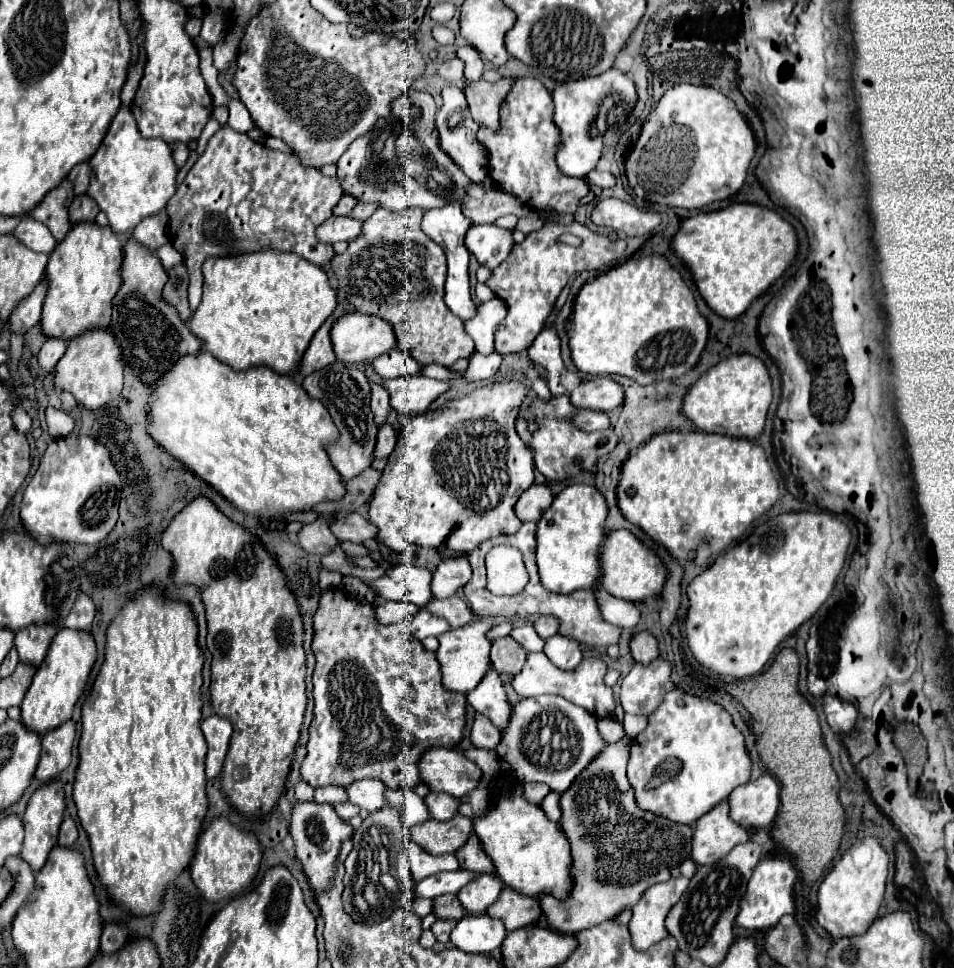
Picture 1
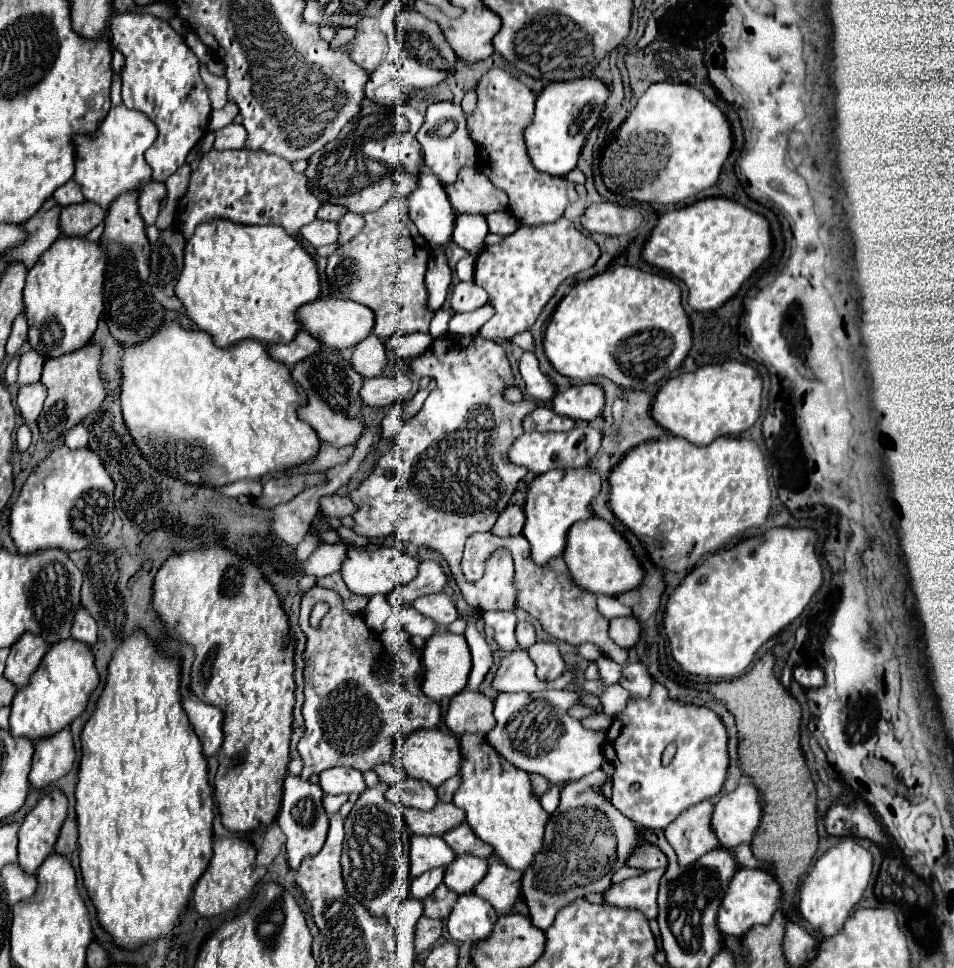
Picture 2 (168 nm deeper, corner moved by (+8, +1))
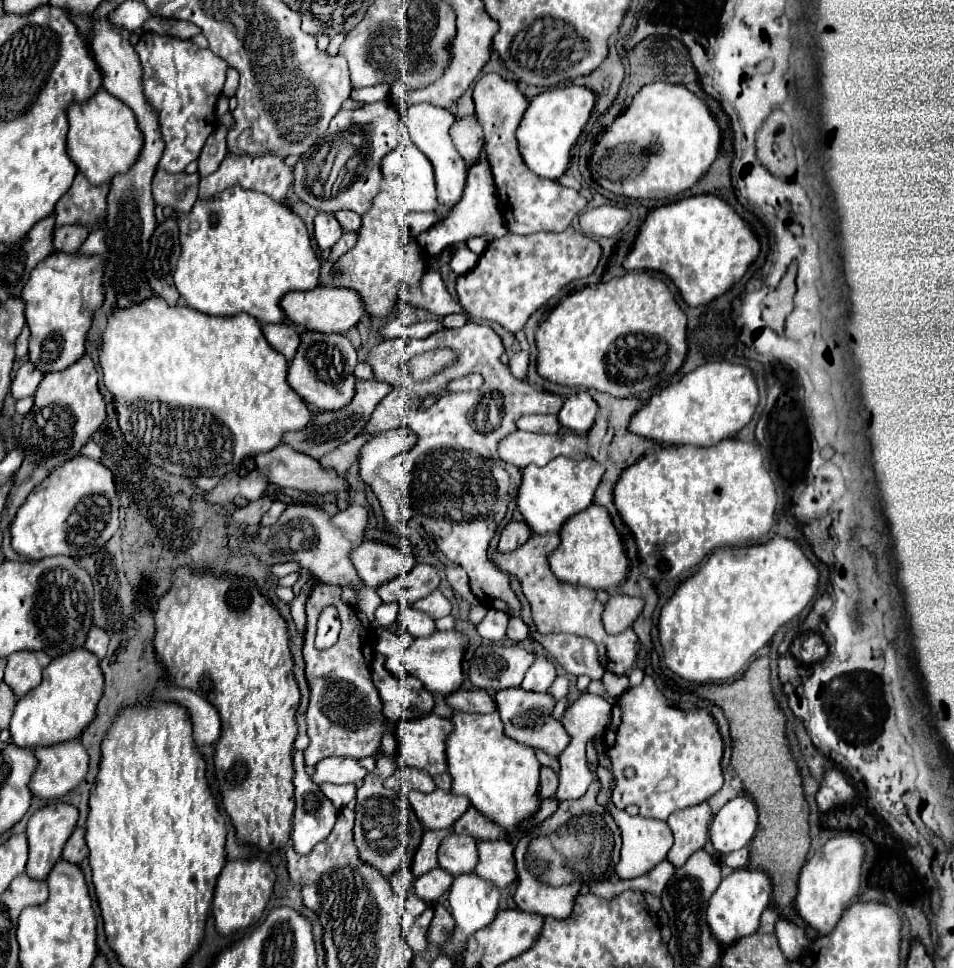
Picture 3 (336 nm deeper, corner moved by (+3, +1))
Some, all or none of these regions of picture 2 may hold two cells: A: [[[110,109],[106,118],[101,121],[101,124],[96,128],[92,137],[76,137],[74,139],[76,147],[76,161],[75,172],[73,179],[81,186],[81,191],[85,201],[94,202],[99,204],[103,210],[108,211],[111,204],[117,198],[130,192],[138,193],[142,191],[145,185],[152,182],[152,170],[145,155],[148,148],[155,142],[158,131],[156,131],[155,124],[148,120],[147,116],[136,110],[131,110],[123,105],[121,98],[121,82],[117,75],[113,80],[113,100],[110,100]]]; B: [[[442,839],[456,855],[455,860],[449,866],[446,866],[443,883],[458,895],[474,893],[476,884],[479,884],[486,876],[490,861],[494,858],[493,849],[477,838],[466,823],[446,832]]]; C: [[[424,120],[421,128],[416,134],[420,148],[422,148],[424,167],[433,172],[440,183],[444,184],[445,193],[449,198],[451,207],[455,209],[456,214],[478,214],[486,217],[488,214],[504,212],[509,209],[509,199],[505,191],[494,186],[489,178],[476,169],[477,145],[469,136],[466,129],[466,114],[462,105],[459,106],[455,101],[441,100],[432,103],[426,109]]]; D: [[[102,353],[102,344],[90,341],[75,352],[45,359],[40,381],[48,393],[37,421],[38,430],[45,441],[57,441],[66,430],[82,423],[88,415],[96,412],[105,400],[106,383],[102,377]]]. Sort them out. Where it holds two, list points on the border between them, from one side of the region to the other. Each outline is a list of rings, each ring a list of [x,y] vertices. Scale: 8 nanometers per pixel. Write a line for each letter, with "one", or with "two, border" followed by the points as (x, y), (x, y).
A: one
B: two, border (456, 856), (470, 854), (489, 861)
C: two, border (474, 166), (468, 165), (463, 167), (453, 182), (448, 182), (444, 185)
D: one

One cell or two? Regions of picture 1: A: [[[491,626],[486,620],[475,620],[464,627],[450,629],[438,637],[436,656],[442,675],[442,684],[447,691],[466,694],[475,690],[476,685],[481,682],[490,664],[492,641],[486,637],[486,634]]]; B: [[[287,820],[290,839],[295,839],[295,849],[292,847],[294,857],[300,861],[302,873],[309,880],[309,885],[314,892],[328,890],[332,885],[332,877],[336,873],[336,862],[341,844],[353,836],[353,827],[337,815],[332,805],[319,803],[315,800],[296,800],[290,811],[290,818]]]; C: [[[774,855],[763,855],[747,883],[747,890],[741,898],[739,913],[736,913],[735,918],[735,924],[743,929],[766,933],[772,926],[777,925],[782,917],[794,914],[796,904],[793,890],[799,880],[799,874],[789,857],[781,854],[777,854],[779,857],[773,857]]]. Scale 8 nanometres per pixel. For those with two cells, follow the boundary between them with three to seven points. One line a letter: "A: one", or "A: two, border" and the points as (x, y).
A: one
B: one
C: one

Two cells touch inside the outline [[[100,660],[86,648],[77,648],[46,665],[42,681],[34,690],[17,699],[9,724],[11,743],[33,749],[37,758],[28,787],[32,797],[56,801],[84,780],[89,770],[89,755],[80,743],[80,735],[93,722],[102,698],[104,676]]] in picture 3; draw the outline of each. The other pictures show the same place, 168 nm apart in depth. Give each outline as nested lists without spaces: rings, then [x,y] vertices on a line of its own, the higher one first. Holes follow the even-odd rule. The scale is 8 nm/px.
[[[84,647],[51,659],[43,670],[40,685],[17,699],[9,724],[11,743],[35,749],[80,739],[96,717],[104,689],[102,674],[99,658]]]
[[[79,739],[69,740],[52,747],[37,747],[33,749],[37,758],[34,774],[30,777],[28,787],[32,797],[43,799],[47,802],[56,801],[71,790],[74,790],[84,780],[89,770],[89,755]]]

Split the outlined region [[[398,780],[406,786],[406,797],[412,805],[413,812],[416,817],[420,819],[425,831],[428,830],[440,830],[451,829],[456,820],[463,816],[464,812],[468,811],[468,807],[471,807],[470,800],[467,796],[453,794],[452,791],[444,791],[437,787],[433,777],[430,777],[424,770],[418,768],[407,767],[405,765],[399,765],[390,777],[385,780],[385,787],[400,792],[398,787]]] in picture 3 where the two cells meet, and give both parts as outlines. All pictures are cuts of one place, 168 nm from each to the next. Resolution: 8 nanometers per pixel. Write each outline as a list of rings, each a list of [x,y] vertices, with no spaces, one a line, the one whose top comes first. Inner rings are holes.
[[[399,765],[396,771],[385,780],[385,787],[400,792],[401,789],[398,787],[398,780],[406,786],[404,788],[406,790],[413,789],[413,791],[430,793],[437,787],[433,777],[430,777],[424,770],[405,765]]]
[[[439,787],[430,793],[409,789],[405,794],[425,831],[452,830],[456,820],[468,811],[468,807],[471,807],[467,796],[456,795]]]

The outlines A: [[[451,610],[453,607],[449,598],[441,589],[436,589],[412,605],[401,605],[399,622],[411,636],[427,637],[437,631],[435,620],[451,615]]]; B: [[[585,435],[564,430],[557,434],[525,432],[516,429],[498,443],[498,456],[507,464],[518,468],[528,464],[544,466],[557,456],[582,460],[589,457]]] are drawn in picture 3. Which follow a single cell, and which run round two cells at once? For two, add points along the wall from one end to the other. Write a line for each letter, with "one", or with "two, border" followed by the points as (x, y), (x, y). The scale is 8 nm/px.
A: two, border (410, 606), (427, 613), (434, 620)
B: one

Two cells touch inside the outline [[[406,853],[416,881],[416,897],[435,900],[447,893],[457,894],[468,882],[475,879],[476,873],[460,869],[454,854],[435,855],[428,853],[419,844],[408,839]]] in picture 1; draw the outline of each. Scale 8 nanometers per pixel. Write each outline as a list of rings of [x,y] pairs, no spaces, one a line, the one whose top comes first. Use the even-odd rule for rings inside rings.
[[[408,839],[406,853],[409,855],[409,862],[412,869],[412,877],[418,882],[444,871],[455,871],[460,868],[457,857],[454,854],[435,855],[428,853],[419,844]]]
[[[460,868],[430,875],[430,877],[416,882],[416,897],[435,900],[436,897],[447,893],[457,894],[464,885],[473,881],[475,876],[476,873]]]

